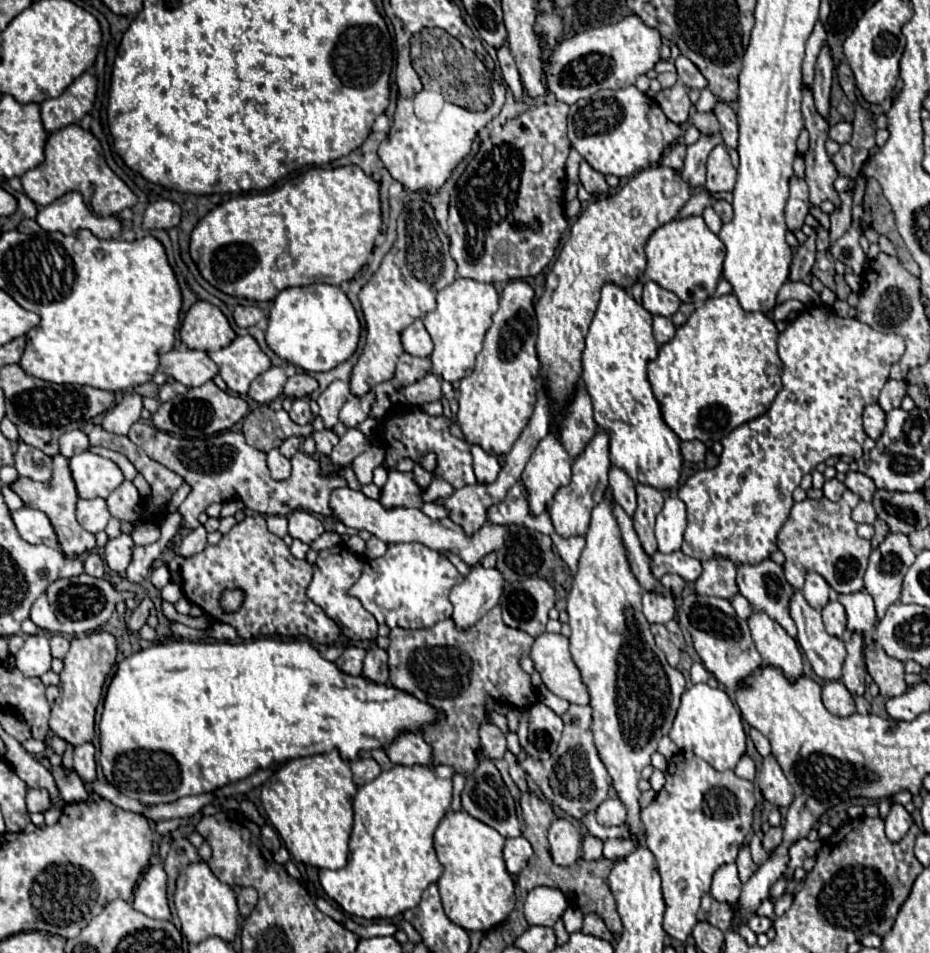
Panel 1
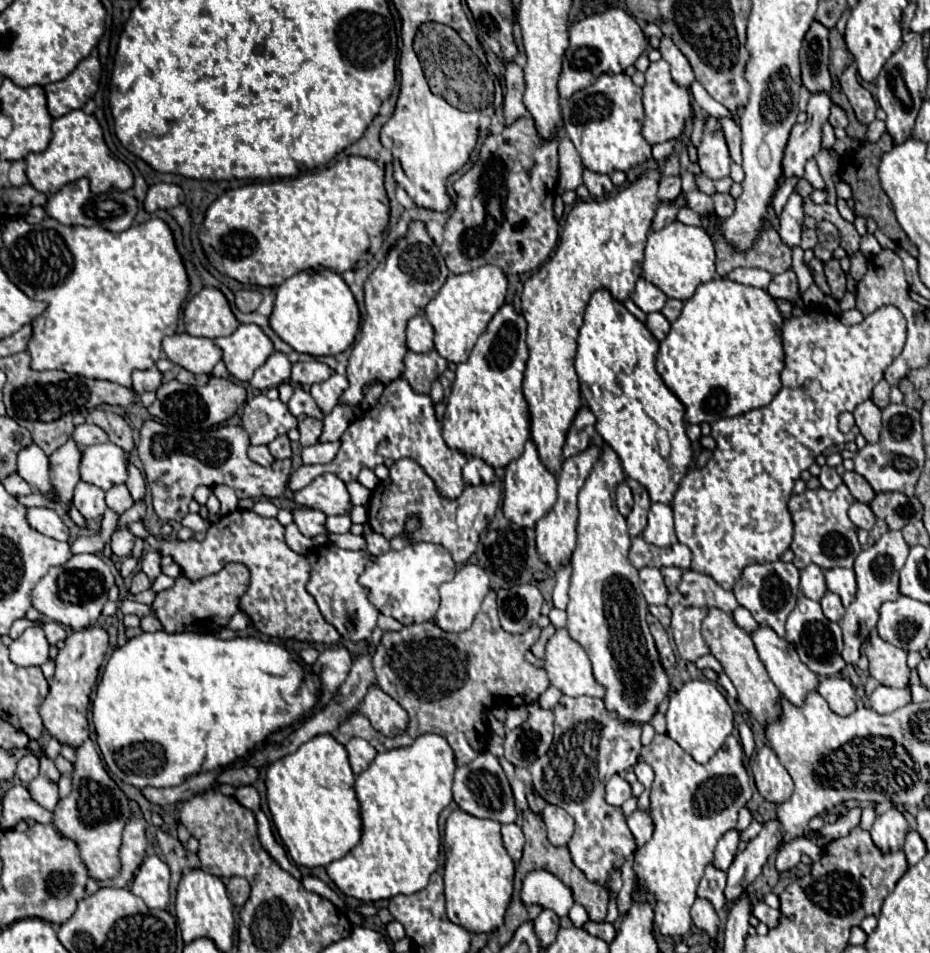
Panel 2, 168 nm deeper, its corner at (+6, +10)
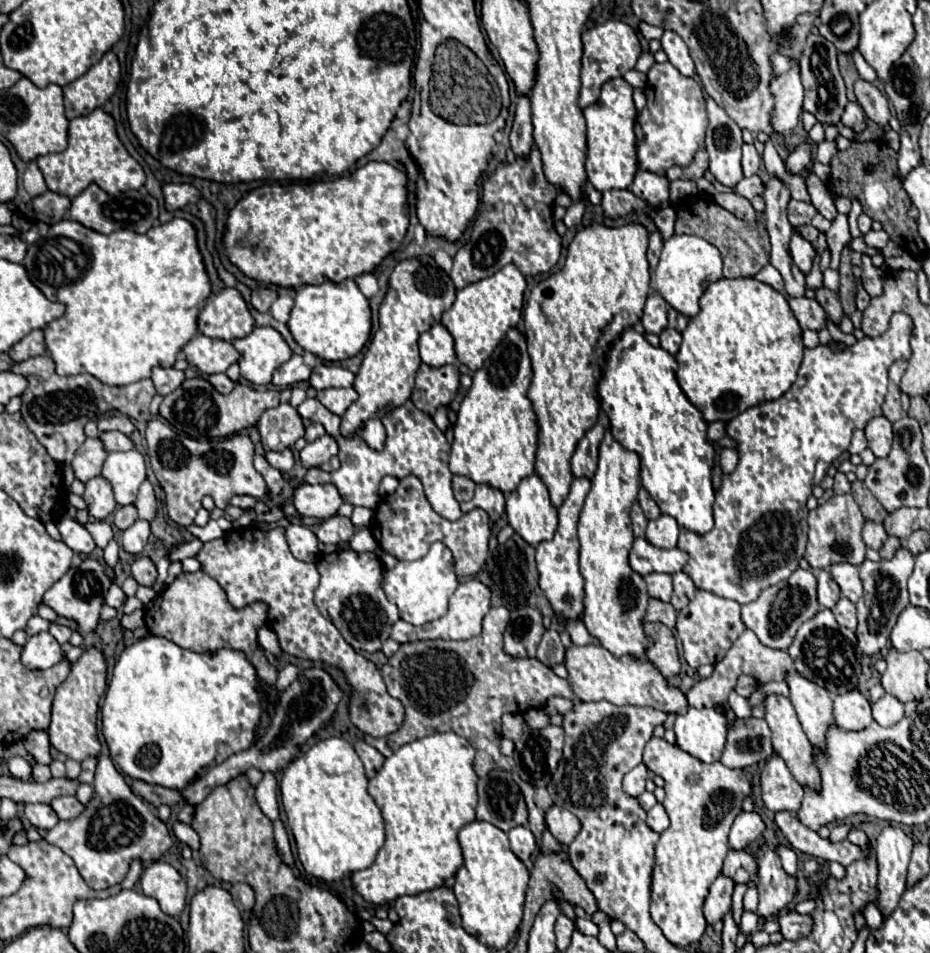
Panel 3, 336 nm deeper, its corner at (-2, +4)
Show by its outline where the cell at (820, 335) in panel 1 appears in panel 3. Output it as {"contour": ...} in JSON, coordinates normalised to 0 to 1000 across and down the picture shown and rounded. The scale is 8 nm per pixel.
{"contour":[[[963,328],[963,333],[959,333],[959,337],[957,337],[955,349],[951,349],[951,352],[946,352],[946,354],[942,354],[942,356],[929,354],[927,358],[923,358],[923,360],[916,362],[916,364],[910,364],[910,366],[903,368],[903,370],[897,368],[897,362],[895,362],[895,360],[888,362],[888,364],[886,364],[886,362],[880,362],[880,364],[875,364],[875,366],[867,366],[867,368],[865,368],[862,383],[860,383],[860,387],[858,387],[858,396],[856,396],[856,400],[852,402],[852,406],[849,406],[841,417],[837,417],[834,421],[819,421],[819,423],[815,423],[813,427],[802,429],[800,433],[796,433],[796,438],[791,438],[791,440],[787,440],[787,442],[783,444],[783,459],[787,459],[787,461],[794,463],[794,477],[796,477],[796,484],[794,484],[794,490],[791,490],[787,496],[783,496],[783,498],[776,501],[776,513],[770,515],[770,528],[768,528],[768,547],[770,547],[770,549],[768,549],[768,555],[766,555],[763,559],[755,561],[755,563],[748,561],[748,559],[744,559],[744,557],[740,557],[740,555],[733,555],[733,557],[731,557],[731,563],[729,563],[729,574],[740,580],[740,591],[735,593],[733,599],[746,610],[746,614],[748,614],[751,618],[757,618],[757,620],[768,622],[768,624],[778,626],[778,629],[789,629],[789,631],[794,631],[796,635],[800,635],[800,633],[811,631],[811,629],[817,624],[817,620],[822,620],[824,616],[834,614],[837,610],[847,608],[847,605],[856,599],[860,587],[865,584],[867,570],[869,570],[869,549],[867,549],[869,534],[867,534],[867,526],[869,526],[869,522],[873,519],[873,511],[882,509],[897,482],[903,480],[903,477],[912,471],[914,461],[916,461],[916,452],[918,452],[918,450],[929,450],[935,440],[948,435],[948,429],[946,429],[946,427],[948,427],[951,417],[953,417],[955,387],[957,387],[957,383],[959,383],[963,377],[976,377],[978,370],[981,370],[981,366],[978,366],[978,362],[976,362],[976,349],[981,349],[981,335],[978,335],[976,331],[972,331],[972,328]]]}

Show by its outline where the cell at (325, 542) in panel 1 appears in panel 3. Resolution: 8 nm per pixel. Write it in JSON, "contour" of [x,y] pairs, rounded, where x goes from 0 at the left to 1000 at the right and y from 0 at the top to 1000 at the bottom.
{"contour":[[[381,532],[381,538],[378,538],[378,549],[383,553],[394,553],[400,549],[400,540],[402,536],[396,534],[396,532]]]}

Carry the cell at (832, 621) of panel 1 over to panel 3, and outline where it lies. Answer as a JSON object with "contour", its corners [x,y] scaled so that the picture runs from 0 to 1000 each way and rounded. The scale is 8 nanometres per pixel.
{"contour":[[[903,626],[903,631],[899,633],[899,637],[895,639],[895,643],[899,645],[901,656],[912,658],[912,660],[920,660],[920,635],[916,631],[912,631],[910,626]]]}

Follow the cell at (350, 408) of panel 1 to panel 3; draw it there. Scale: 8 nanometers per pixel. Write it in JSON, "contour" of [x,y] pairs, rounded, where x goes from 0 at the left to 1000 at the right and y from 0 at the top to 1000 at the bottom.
{"contour":[[[344,459],[335,465],[331,465],[325,473],[323,473],[323,486],[329,490],[329,492],[335,492],[335,490],[344,490],[346,486],[351,486],[355,480],[359,480],[363,475],[363,467],[361,467],[361,461],[359,459]]]}

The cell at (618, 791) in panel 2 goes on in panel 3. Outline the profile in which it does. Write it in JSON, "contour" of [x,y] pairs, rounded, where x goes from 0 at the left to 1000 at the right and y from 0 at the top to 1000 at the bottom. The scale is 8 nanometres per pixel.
{"contour":[[[688,801],[677,811],[671,813],[671,830],[680,836],[686,836],[688,832],[695,830],[695,817],[697,817],[697,805]]]}

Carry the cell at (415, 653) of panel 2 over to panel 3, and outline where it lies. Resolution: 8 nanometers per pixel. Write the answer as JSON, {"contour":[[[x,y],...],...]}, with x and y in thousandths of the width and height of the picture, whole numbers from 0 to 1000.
{"contour":[[[531,637],[525,641],[525,645],[518,652],[518,664],[514,668],[501,671],[501,673],[447,673],[447,675],[434,675],[430,677],[428,685],[424,685],[417,696],[411,700],[411,710],[413,717],[417,721],[417,727],[426,733],[432,736],[434,744],[437,744],[437,752],[434,752],[434,761],[417,771],[417,773],[401,774],[391,771],[391,776],[400,780],[413,794],[419,794],[428,784],[454,775],[462,769],[469,767],[488,767],[495,773],[501,773],[505,778],[505,782],[512,786],[512,811],[514,815],[525,813],[529,807],[538,807],[538,809],[551,809],[551,794],[542,794],[538,790],[538,752],[542,748],[563,748],[570,742],[574,744],[583,744],[585,738],[596,731],[596,729],[604,729],[611,733],[619,733],[615,721],[611,719],[611,715],[602,712],[591,700],[587,700],[585,696],[581,696],[578,692],[559,692],[555,694],[553,689],[546,689],[540,683],[540,664],[544,658],[544,647],[546,647],[546,639],[542,637]]]}

